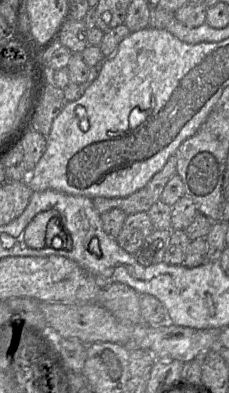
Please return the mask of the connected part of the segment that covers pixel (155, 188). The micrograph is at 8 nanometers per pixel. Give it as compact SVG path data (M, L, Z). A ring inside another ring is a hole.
M172 156L161 171L153 176L145 187L125 198L92 199L96 211L103 215L111 209L120 209L126 215L148 212L151 206L160 200L161 193L168 181L177 173L177 161Z

